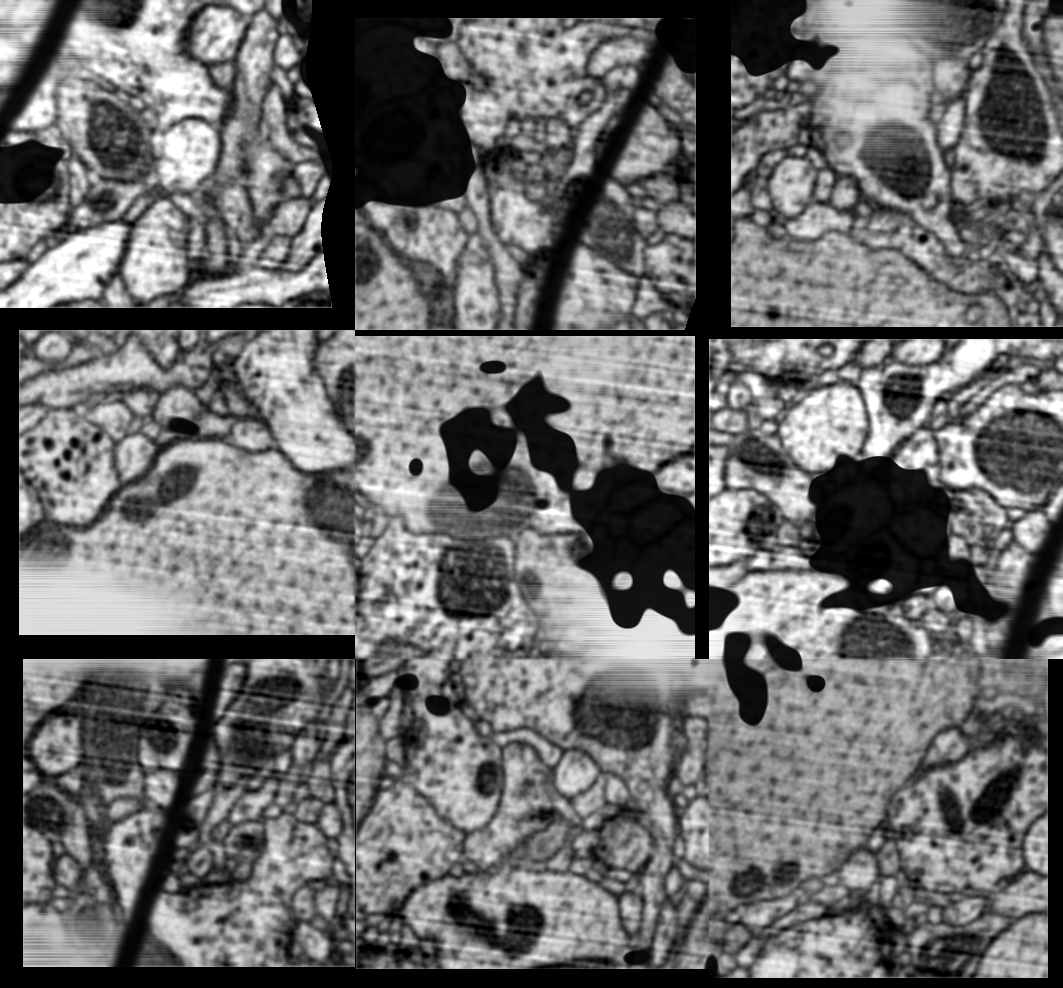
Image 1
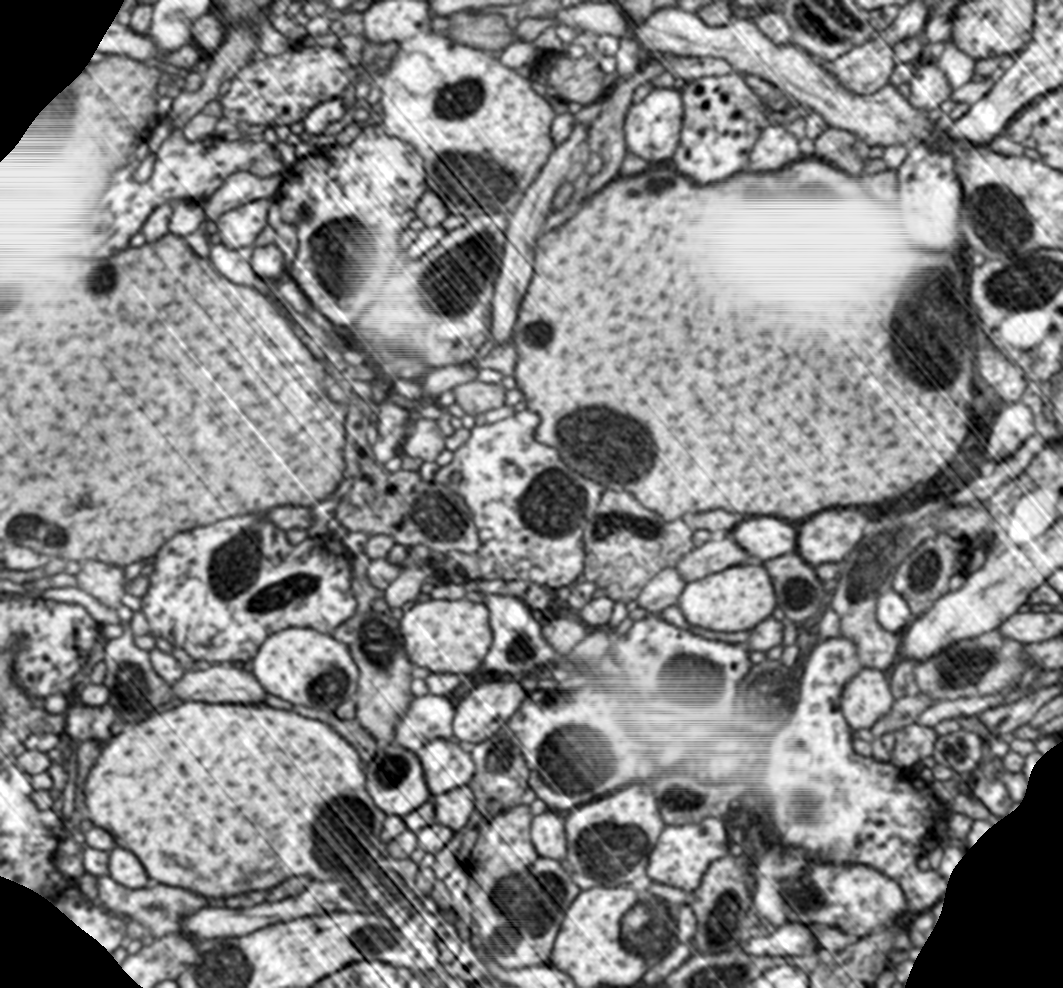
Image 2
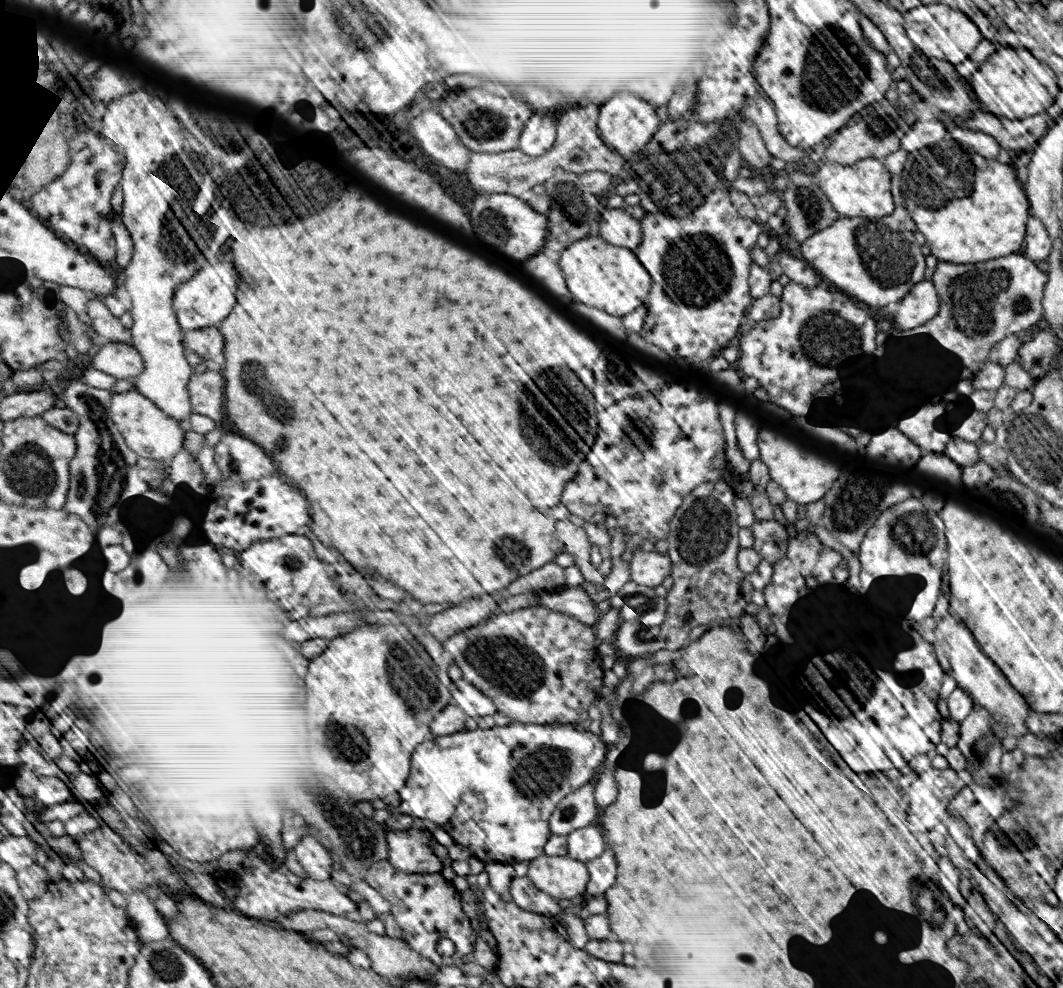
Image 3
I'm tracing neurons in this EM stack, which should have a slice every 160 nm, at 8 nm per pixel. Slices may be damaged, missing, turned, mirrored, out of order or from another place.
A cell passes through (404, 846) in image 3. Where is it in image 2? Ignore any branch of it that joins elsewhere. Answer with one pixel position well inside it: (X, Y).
(316, 121)

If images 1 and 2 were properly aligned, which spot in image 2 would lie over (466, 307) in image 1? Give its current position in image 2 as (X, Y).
(991, 452)

